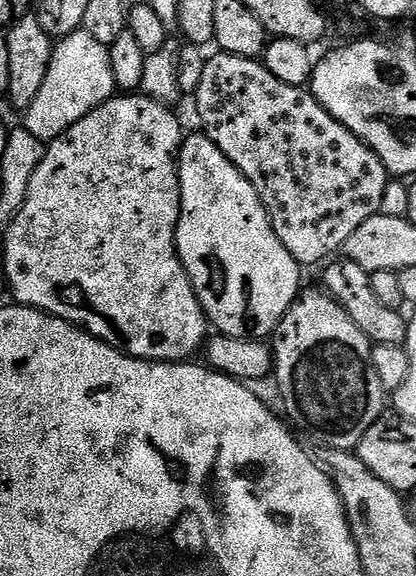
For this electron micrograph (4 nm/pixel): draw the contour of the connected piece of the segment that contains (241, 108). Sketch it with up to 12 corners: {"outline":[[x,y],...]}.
{"outline":[[220,52],[200,129],[308,268],[389,170],[306,87]]}

